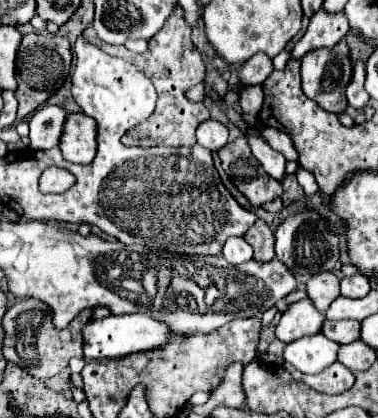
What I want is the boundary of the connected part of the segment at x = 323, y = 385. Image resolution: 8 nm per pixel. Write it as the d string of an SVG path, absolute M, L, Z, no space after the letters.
M284 362L282 366L294 378L298 378L300 382L304 382L304 384L308 384L314 390L324 392L324 394L340 394L340 392L352 388L352 384L354 384L354 374L350 370L346 370L346 366L342 366L340 362L330 364L326 370L322 370L318 374L302 374L294 366L290 366L290 362Z

